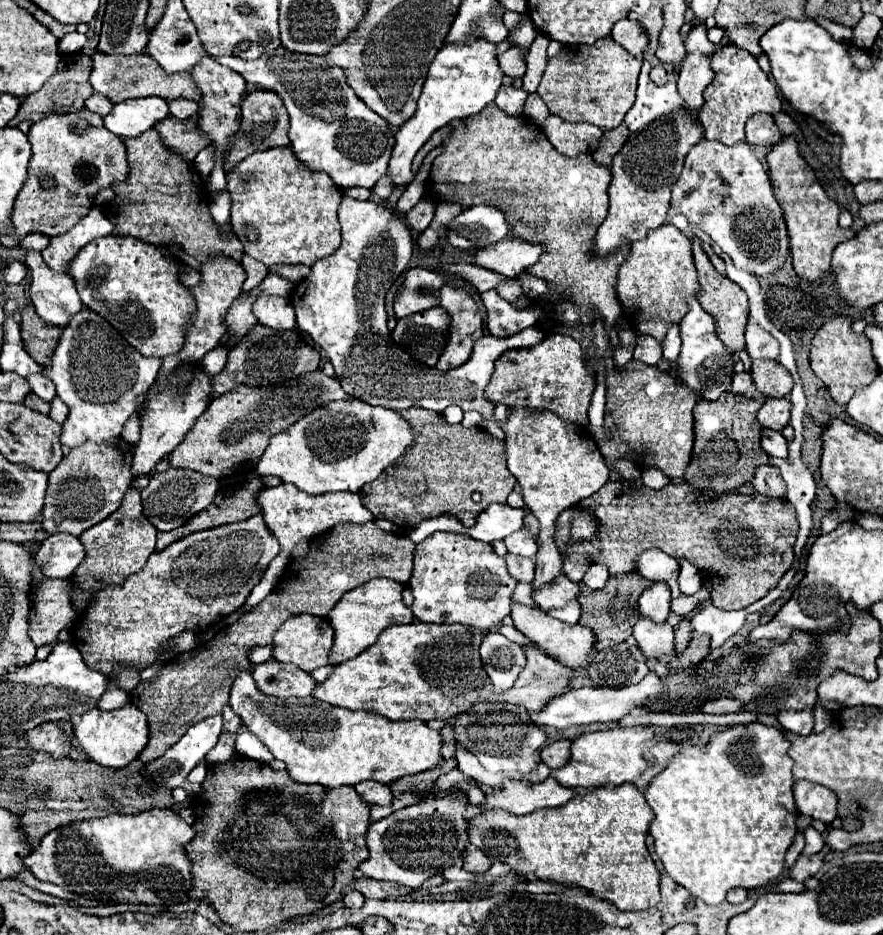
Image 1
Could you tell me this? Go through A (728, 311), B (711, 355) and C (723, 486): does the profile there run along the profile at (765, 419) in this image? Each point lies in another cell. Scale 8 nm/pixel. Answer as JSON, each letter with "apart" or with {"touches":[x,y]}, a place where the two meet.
{"A":"apart","B":"apart","C":{"touches":[757,416]}}

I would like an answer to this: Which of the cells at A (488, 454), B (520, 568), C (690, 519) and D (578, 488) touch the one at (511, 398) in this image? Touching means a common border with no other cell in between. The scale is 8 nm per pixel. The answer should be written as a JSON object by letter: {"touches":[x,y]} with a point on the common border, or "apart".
{"A":"apart","B":"apart","C":"apart","D":{"touches":[549,411]}}

